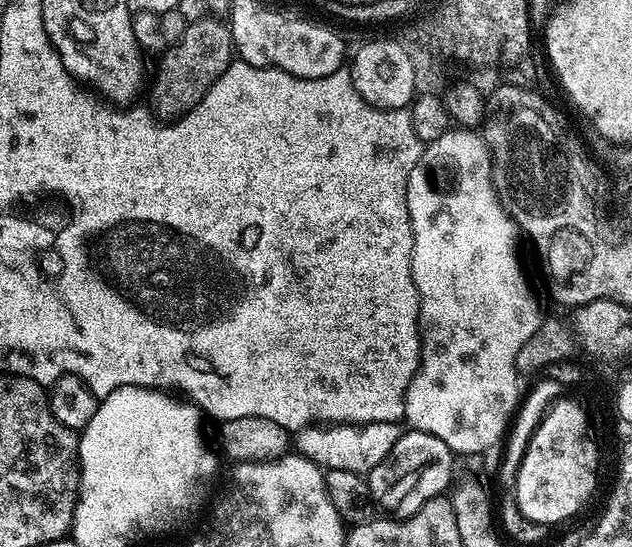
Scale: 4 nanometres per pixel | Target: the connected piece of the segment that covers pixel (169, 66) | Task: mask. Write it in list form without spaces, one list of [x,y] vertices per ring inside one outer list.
[[[207,16],[189,23],[185,29],[183,34],[181,32],[175,37],[171,46],[161,51],[156,62],[158,79],[148,86],[148,109],[162,124],[177,122],[189,110],[196,108],[196,104],[204,100],[208,88],[212,88],[212,84],[230,67],[232,61],[234,41],[230,39],[230,28],[225,21]]]

